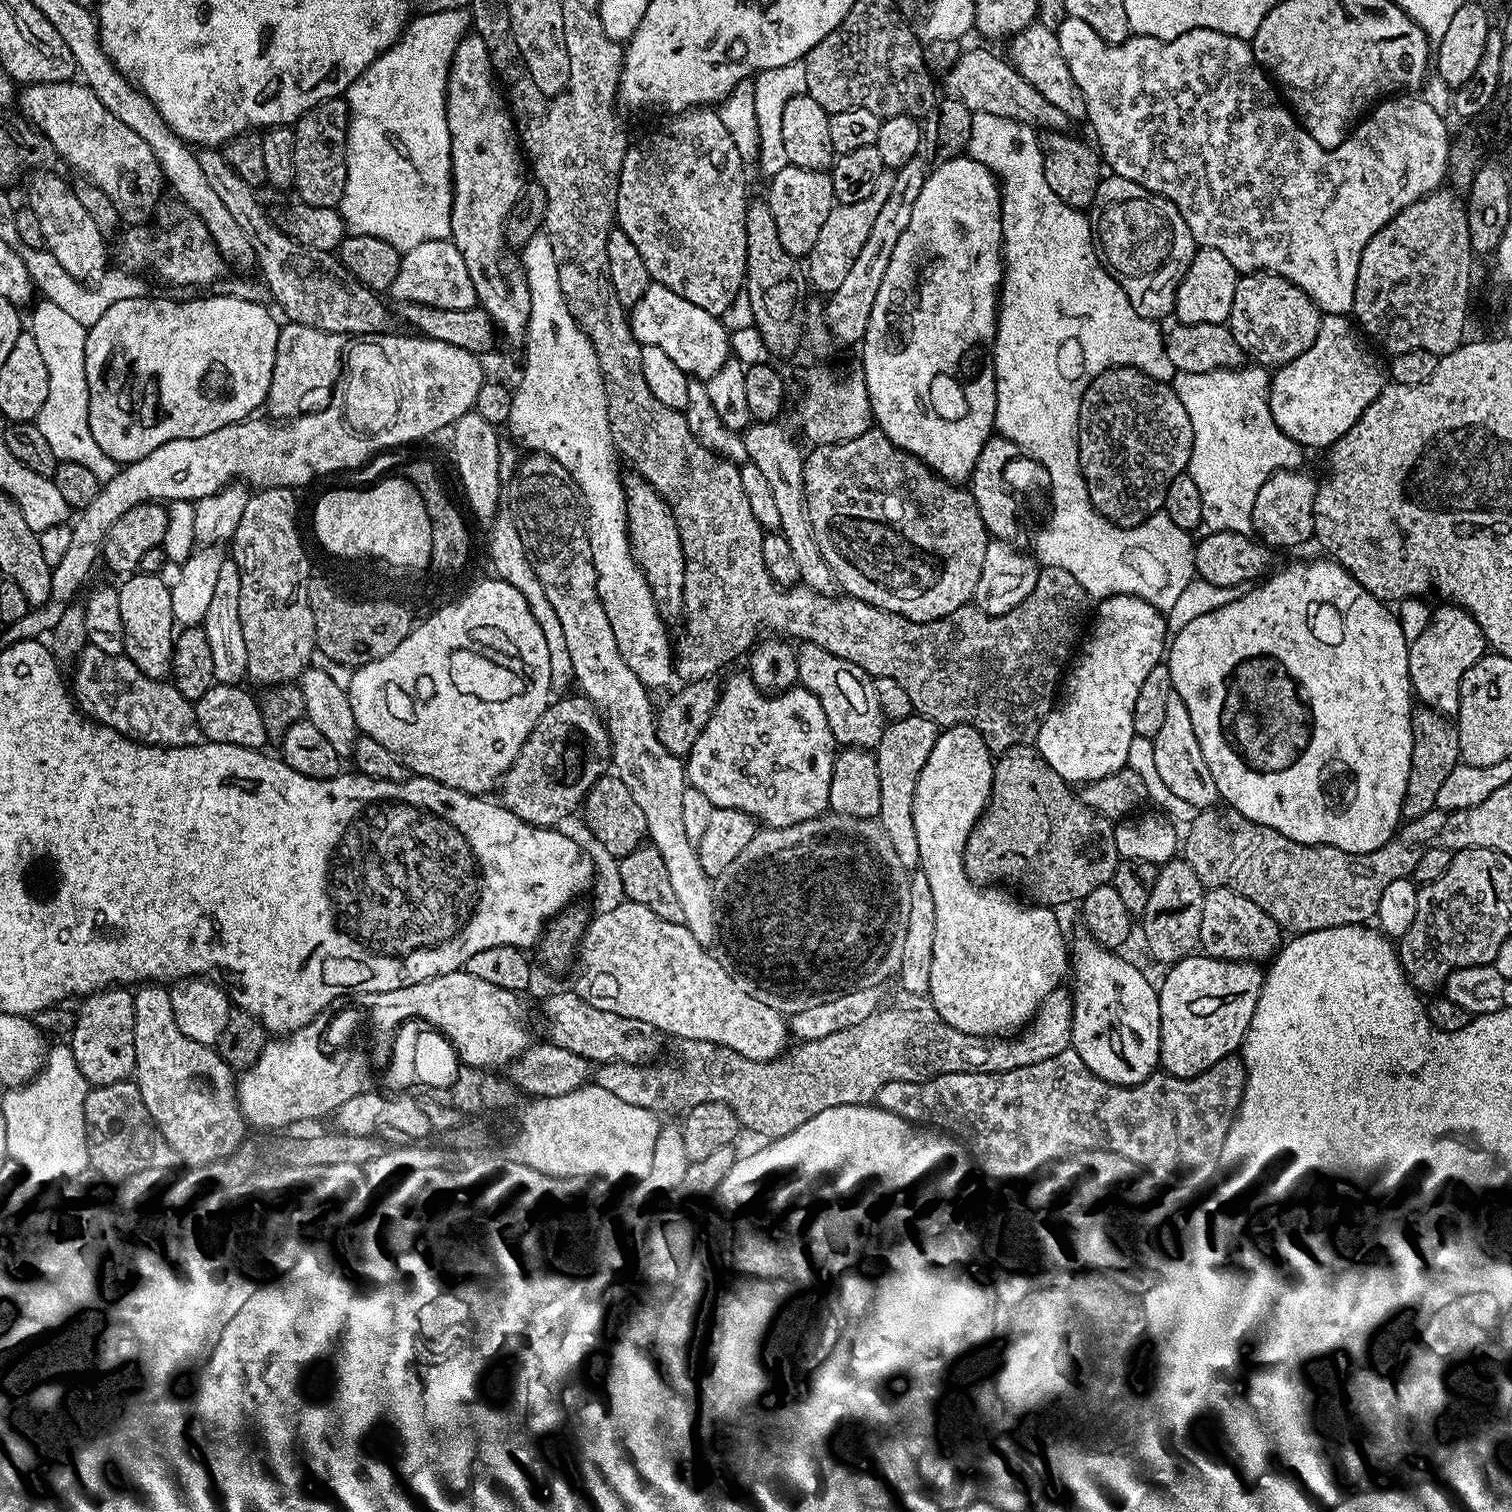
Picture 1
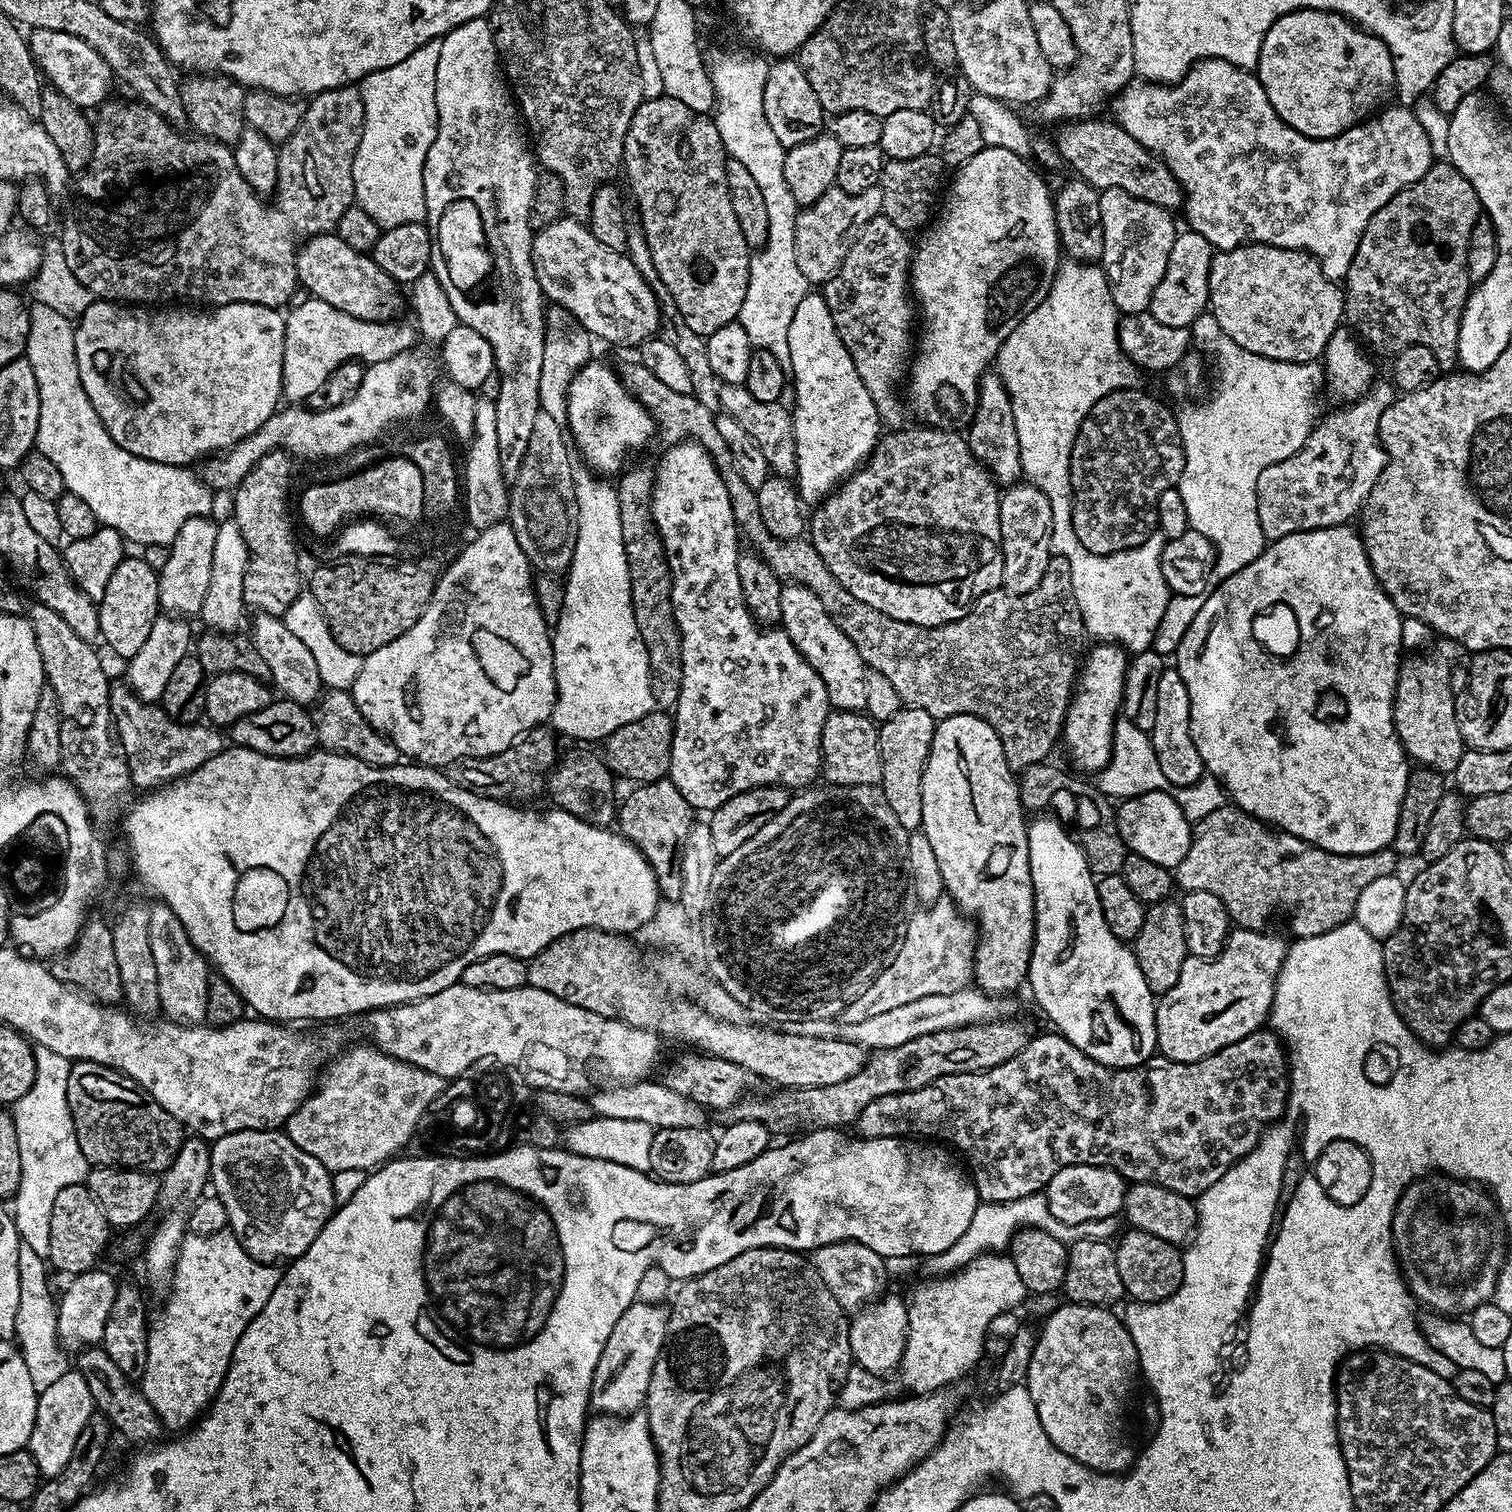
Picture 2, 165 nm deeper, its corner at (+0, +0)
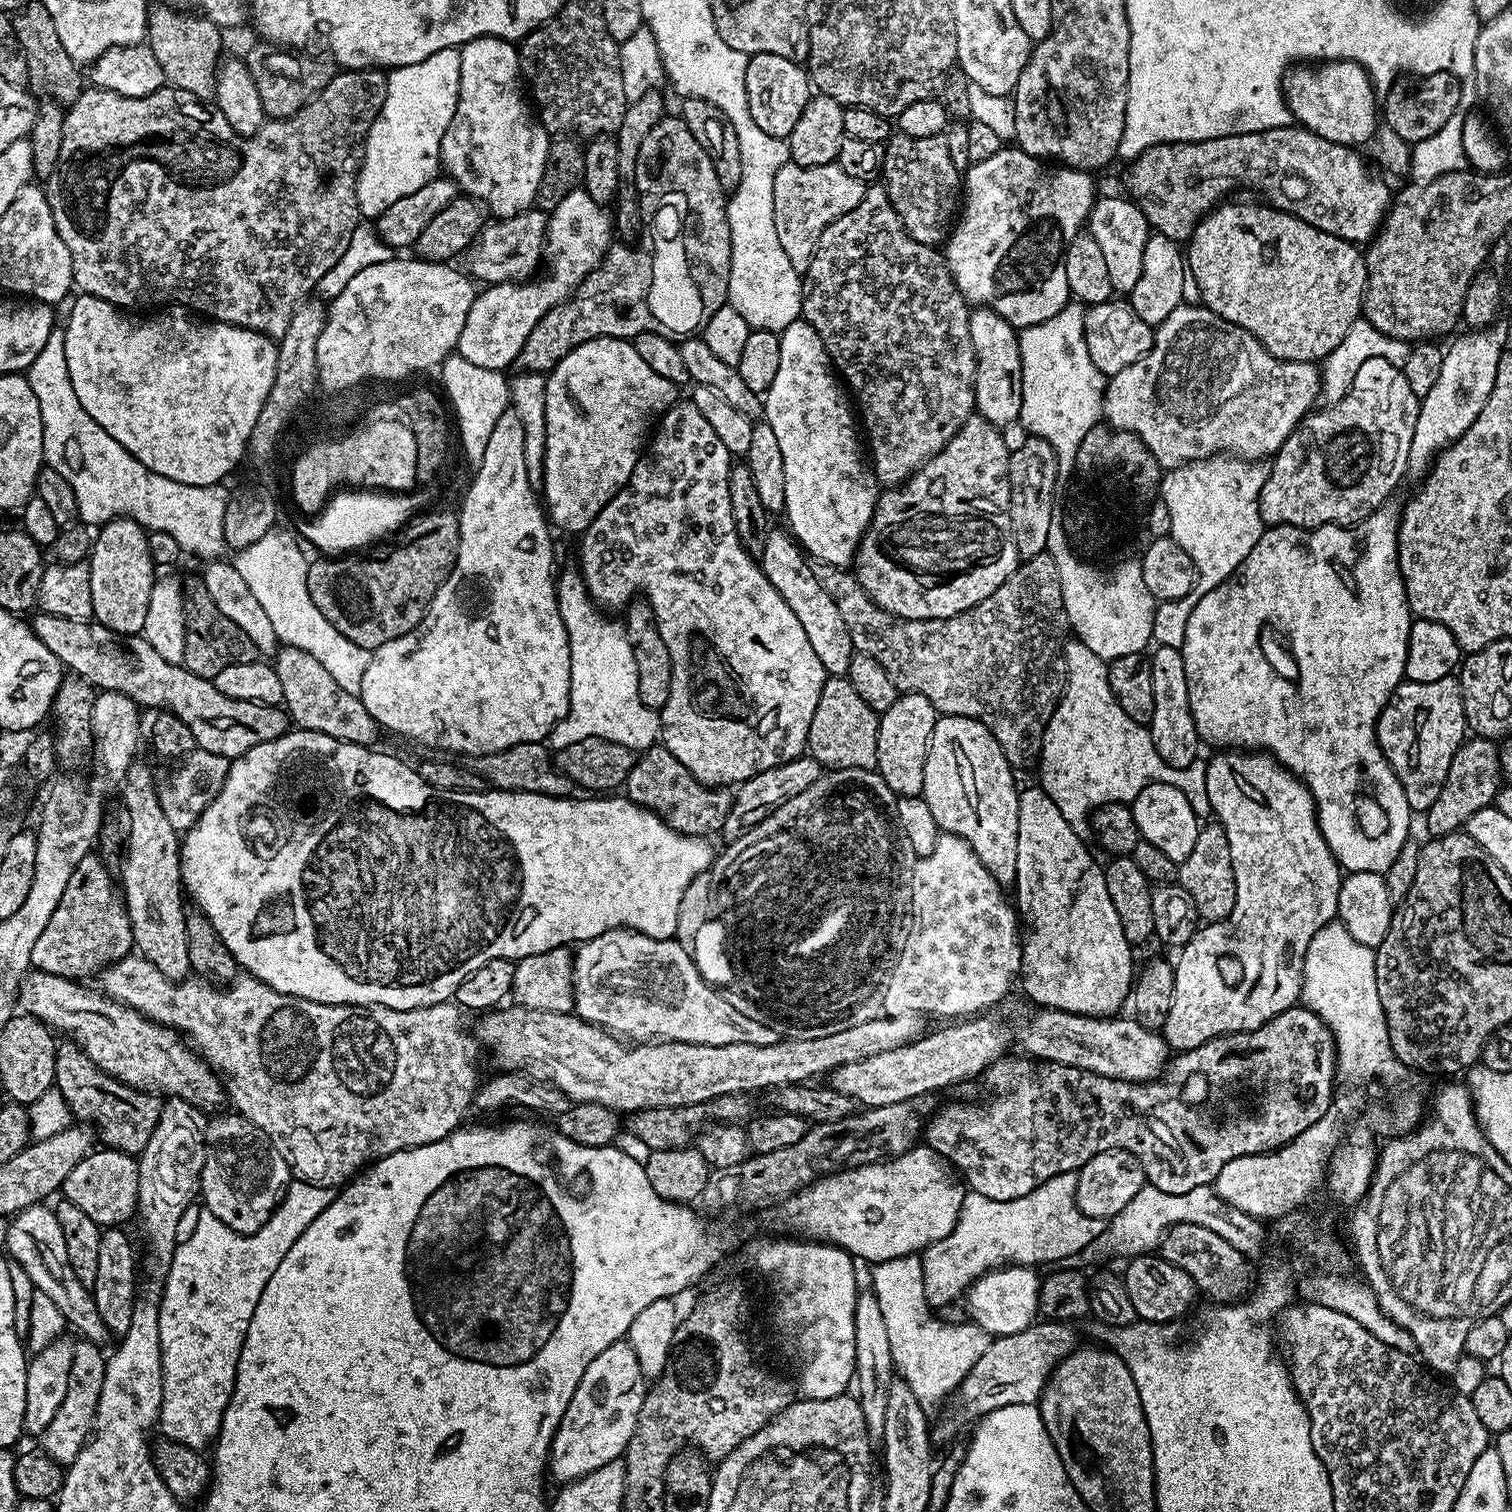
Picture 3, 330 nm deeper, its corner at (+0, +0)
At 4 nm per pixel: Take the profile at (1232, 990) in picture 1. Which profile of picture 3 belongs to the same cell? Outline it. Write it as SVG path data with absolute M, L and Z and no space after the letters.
M1222 752L1215 753L1207 761L1206 791L1210 800L1212 814L1221 819L1227 827L1229 845L1233 856L1233 867L1237 875L1237 908L1233 909L1225 920L1209 923L1198 935L1193 944L1179 953L1176 962L1176 989L1174 990L1174 1002L1170 1002L1170 1010L1166 1010L1166 1018L1158 1025L1158 1036L1169 1048L1168 1052L1197 1052L1206 1046L1210 1046L1216 1040L1222 1040L1225 1036L1240 1036L1243 1032L1253 1032L1258 1026L1265 1024L1270 1018L1274 1018L1279 1012L1293 1009L1298 1002L1299 975L1301 974L1303 955L1306 954L1307 944L1311 935L1315 933L1330 918L1338 914L1337 902L1343 880L1342 869L1333 854L1327 849L1326 842L1318 830L1318 824L1314 816L1314 802L1310 796L1308 787L1296 776L1280 767L1269 755L1250 752Z

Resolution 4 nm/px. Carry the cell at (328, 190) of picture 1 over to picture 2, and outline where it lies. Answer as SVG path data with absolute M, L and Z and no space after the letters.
M349 86L347 88L331 88L325 92L318 92L315 96L307 101L304 113L302 114L302 122L298 122L298 130L294 130L294 134L290 134L290 138L285 140L283 144L279 145L278 151L280 157L278 158L278 182L276 183L276 191L274 193L274 201L276 200L276 208L267 208L265 201L257 196L252 188L244 182L242 174L238 170L238 166L232 157L232 148L227 144L220 144L216 140L209 140L207 136L199 134L191 134L192 136L183 136L180 133L179 127L173 126L168 121L162 119L154 110L144 107L139 102L131 102L132 104L112 104L113 102L105 102L100 105L98 115L100 117L94 120L94 131L92 134L92 157L88 163L88 167L83 172L75 177L74 183L70 188L70 197L72 201L68 204L68 209L64 212L64 221L60 224L60 235L58 241L61 246L62 253L66 256L66 263L73 271L74 277L78 278L78 282L82 282L86 289L92 292L93 297L102 300L111 300L113 302L127 302L129 305L136 306L152 306L157 302L195 302L200 306L219 306L221 304L257 304L258 306L266 306L267 308L275 308L277 310L283 309L284 303L291 298L295 292L298 292L298 281L296 279L296 250L300 247L303 241L309 240L312 236L318 234L326 234L327 232L336 232L342 214L347 208L353 207L356 191L354 190L354 154L358 150L358 142L362 142L362 130L364 129L364 103L362 102L362 94L359 87Z

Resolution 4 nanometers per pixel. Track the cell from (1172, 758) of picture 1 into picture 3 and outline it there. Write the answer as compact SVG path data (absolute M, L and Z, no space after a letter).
M1166 648L1156 652L1158 714L1150 725L1154 746L1162 761L1176 770L1186 770L1202 756L1198 730L1194 726L1194 714L1190 702L1190 682L1186 682L1186 666L1183 651Z

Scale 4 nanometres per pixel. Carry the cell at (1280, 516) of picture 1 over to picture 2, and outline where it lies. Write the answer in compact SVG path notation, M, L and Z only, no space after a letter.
M1373 383L1367 395L1345 403L1342 406L1345 408L1330 413L1325 420L1323 417L1313 427L1304 445L1290 458L1282 462L1274 462L1274 466L1266 466L1266 470L1258 474L1256 509L1258 522L1262 522L1262 534L1265 541L1286 538L1286 534L1298 534L1306 530L1332 528L1336 524L1348 524L1351 516L1353 515L1353 519L1363 509L1370 490L1374 490L1374 482L1378 482L1388 461L1388 455L1380 445L1378 422L1397 395L1397 389L1391 383Z

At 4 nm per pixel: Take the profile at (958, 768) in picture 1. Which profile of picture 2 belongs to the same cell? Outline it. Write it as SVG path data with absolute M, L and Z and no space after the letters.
M970 714L947 716L936 725L936 733L930 746L930 754L926 762L926 770L922 778L922 822L920 828L930 838L930 847L938 857L938 870L942 870L942 882L947 899L953 900L956 907L971 918L978 929L978 943L976 945L976 961L972 964L975 987L989 996L1008 996L1019 984L1023 985L1028 979L1028 967L1032 957L1032 943L1034 943L1034 886L1030 878L1030 846L1028 845L1028 825L1026 811L1020 800L1020 786L1012 767L1006 762L1006 754L1002 750L1002 742L998 734L982 718Z

